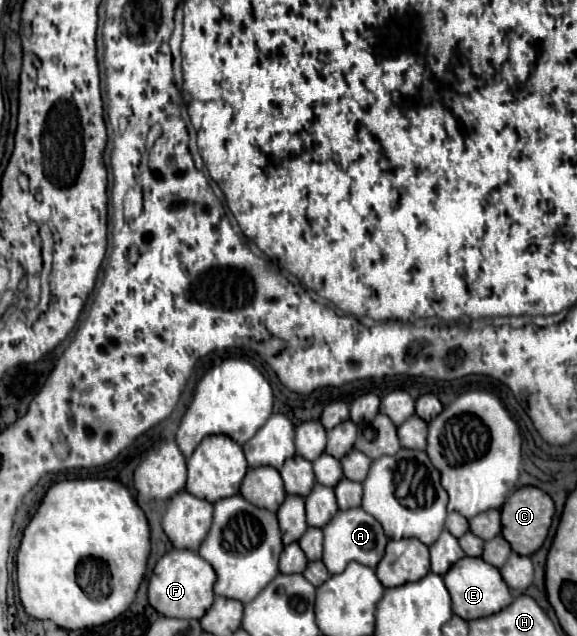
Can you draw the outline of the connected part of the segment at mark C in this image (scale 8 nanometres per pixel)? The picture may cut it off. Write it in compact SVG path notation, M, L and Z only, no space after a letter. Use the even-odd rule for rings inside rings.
M521 487L501 507L501 525L503 525L501 535L509 541L509 545L513 547L515 553L533 555L543 545L543 541L549 533L553 513L555 513L555 505L545 491L541 491L537 487Z

